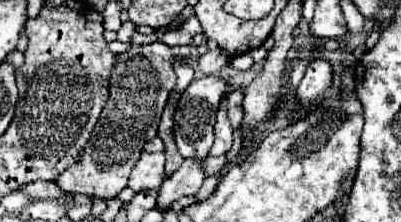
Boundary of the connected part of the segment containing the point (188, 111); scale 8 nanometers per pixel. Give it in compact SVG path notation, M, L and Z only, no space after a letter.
M214 75L192 81L188 89L182 93L174 115L174 139L182 157L204 159L210 153L210 147L214 143L214 117L218 111L218 103L226 93L228 93L226 83Z

